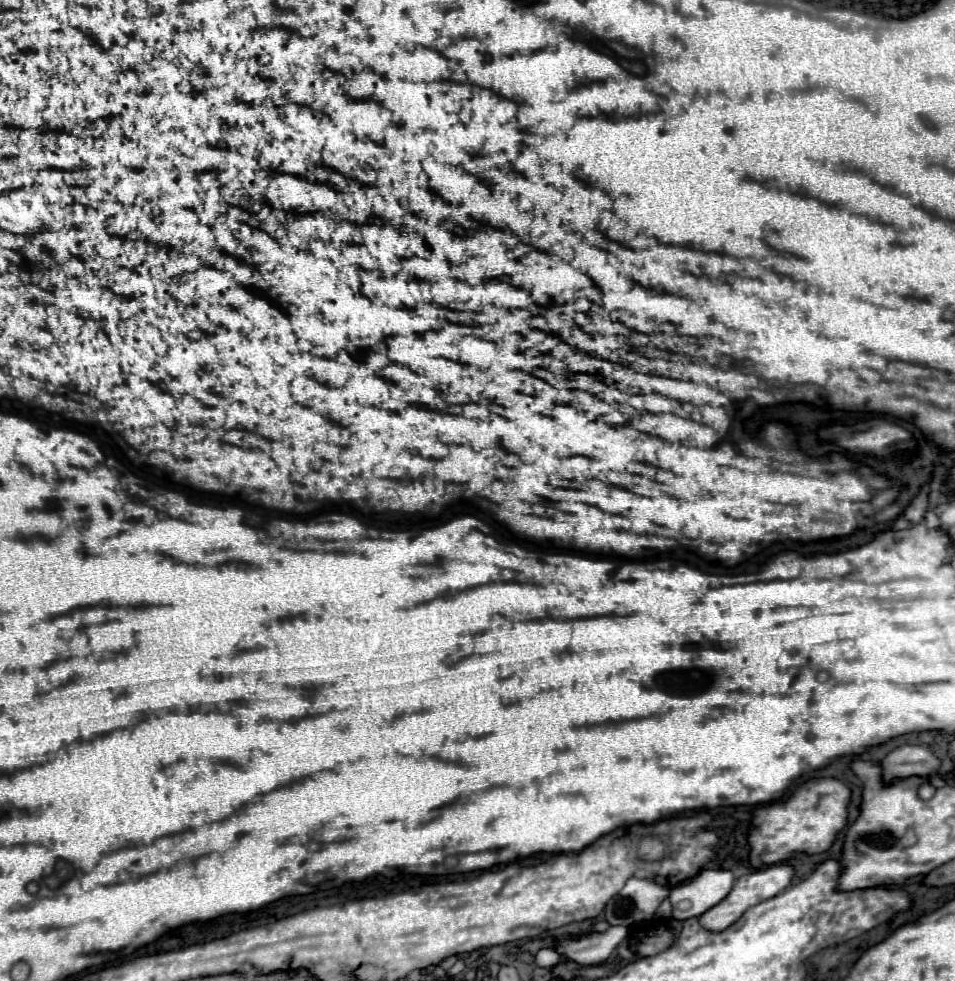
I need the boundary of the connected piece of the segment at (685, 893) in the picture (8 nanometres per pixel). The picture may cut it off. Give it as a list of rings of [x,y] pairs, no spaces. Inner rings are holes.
[[[700,870],[696,876],[684,880],[670,890],[672,902],[672,918],[686,920],[692,916],[700,916],[718,902],[722,902],[734,886],[732,870]]]

